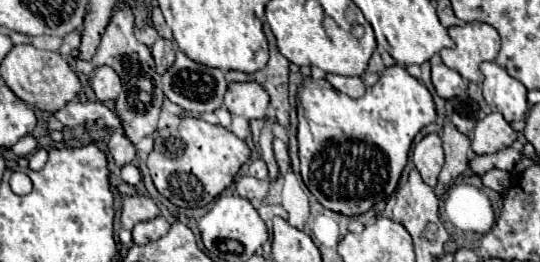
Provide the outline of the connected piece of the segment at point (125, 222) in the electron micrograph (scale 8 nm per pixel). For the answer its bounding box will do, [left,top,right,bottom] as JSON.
[121,195,159,229]

